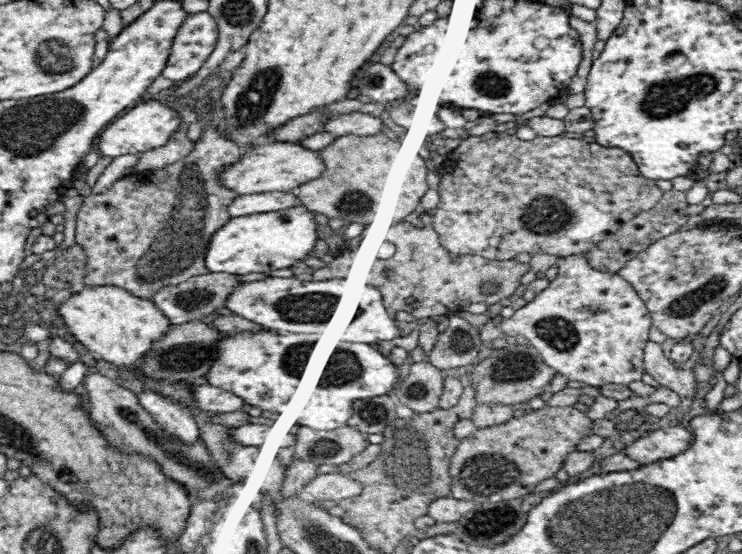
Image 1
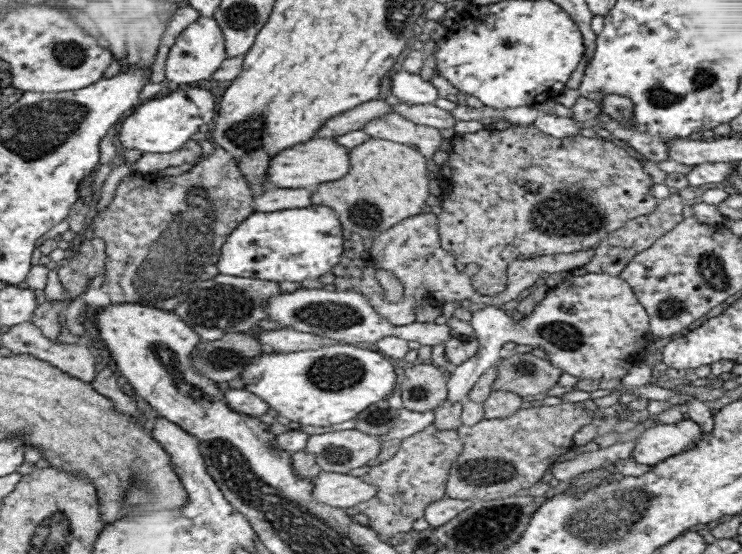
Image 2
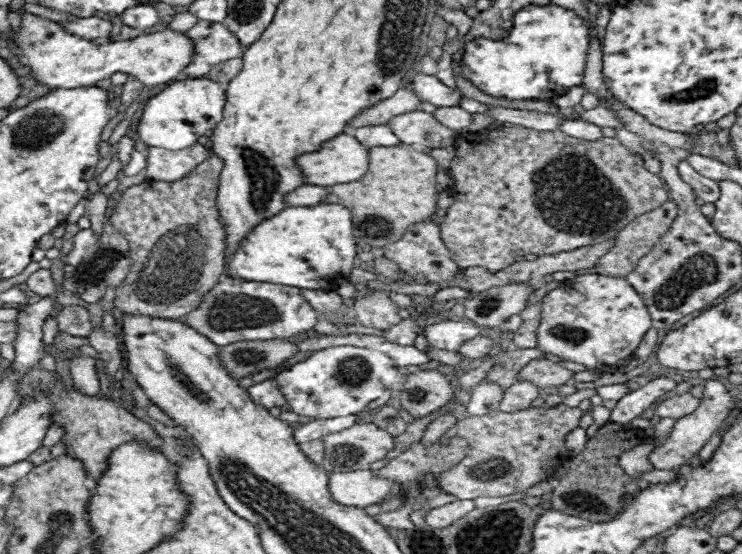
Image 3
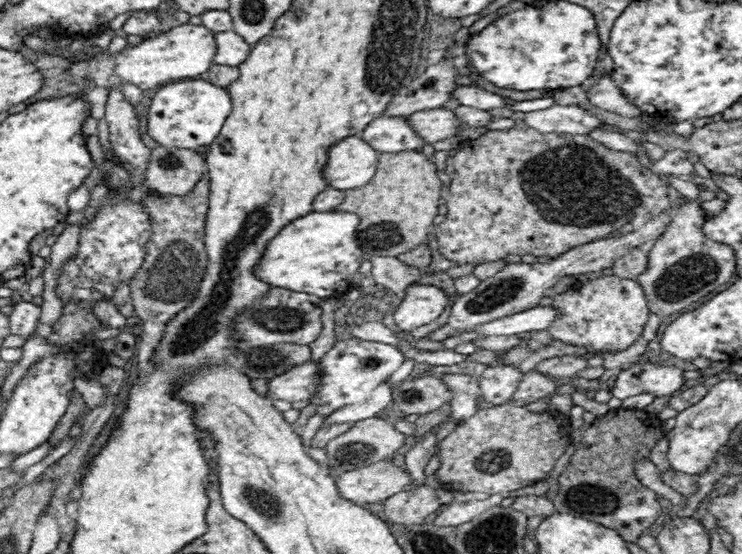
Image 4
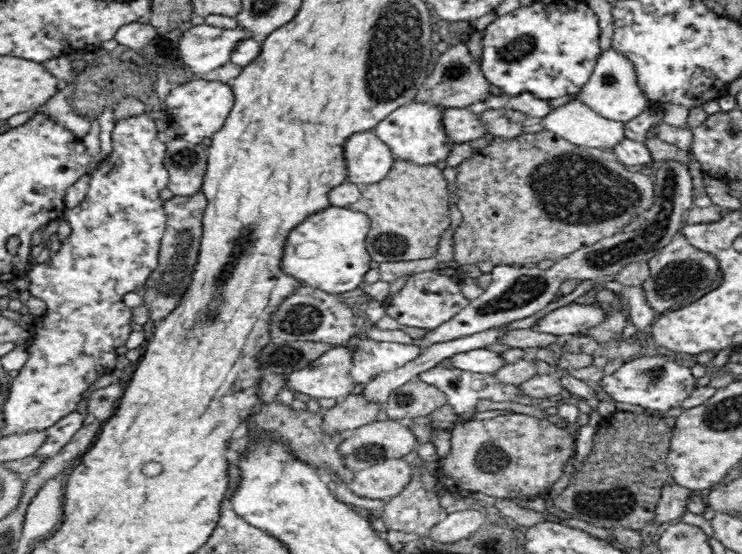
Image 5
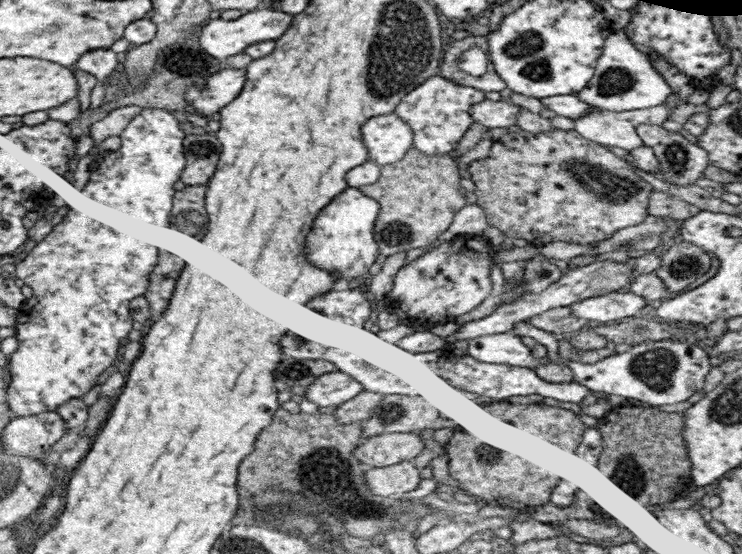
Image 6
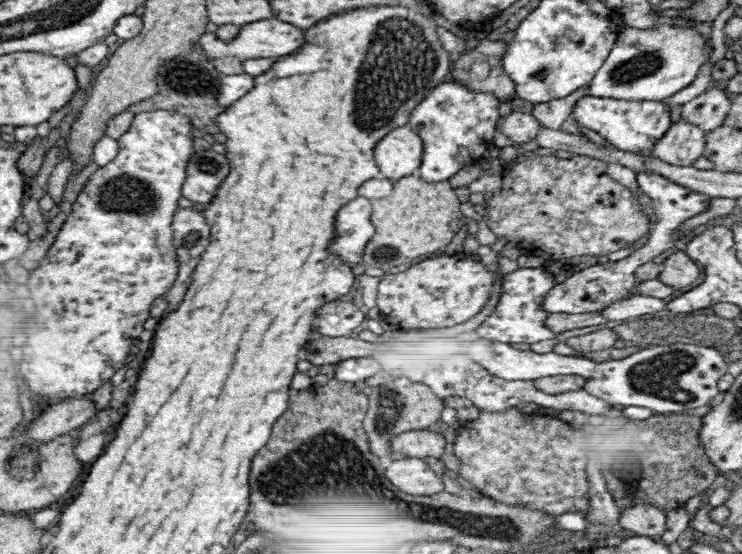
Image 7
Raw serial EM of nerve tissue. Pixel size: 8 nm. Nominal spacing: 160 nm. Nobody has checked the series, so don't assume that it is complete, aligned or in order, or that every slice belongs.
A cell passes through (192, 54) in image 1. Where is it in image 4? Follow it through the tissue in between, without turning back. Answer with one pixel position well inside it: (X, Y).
(231, 50)

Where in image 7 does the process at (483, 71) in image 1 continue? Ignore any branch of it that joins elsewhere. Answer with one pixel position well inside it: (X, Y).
(557, 49)

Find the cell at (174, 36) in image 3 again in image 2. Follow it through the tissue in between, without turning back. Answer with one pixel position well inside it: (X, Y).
(46, 53)

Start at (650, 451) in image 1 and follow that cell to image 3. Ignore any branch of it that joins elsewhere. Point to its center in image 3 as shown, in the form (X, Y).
(690, 433)

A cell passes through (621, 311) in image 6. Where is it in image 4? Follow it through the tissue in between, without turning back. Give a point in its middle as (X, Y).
(537, 319)

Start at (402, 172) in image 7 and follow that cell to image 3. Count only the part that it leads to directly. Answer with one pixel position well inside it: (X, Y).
(342, 160)

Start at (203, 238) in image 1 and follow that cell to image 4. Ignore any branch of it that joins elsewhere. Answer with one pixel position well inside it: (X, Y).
(174, 259)

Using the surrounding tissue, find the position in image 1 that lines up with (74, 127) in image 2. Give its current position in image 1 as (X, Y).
(67, 126)

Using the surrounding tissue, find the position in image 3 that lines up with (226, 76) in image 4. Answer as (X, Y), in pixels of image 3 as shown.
(228, 69)

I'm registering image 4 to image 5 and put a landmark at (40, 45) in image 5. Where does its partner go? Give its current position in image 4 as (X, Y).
(40, 39)

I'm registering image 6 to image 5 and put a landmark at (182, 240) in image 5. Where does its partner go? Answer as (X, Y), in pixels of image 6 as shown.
(186, 224)

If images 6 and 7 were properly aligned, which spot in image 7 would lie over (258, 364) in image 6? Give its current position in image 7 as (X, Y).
(267, 345)

